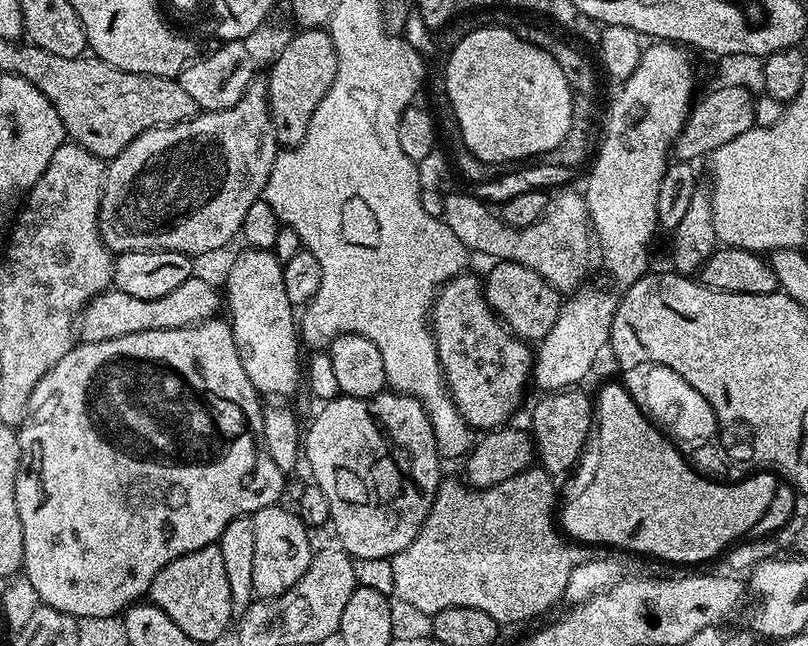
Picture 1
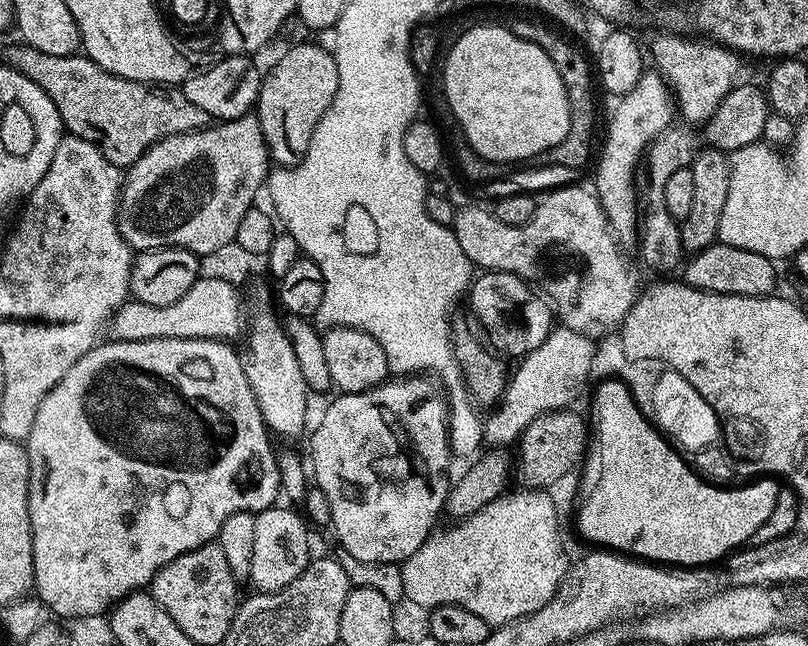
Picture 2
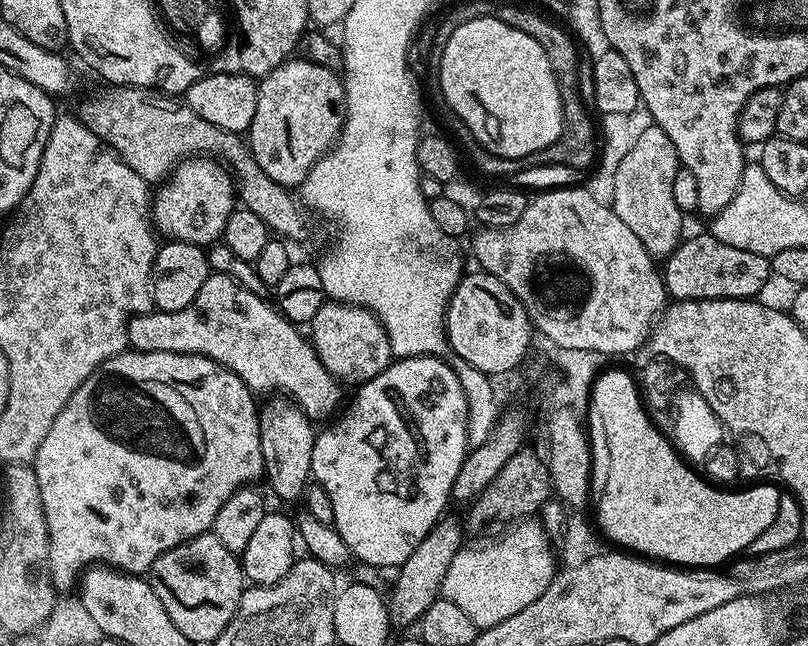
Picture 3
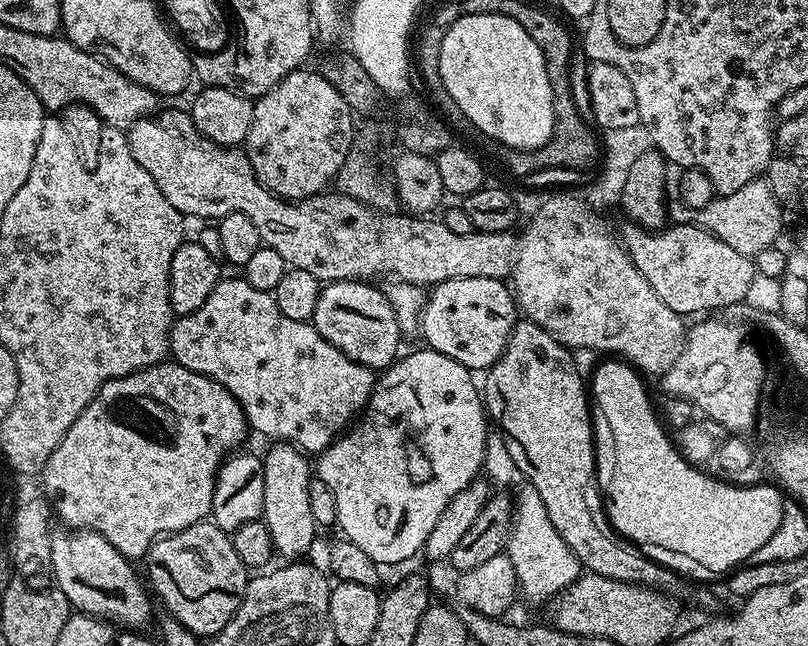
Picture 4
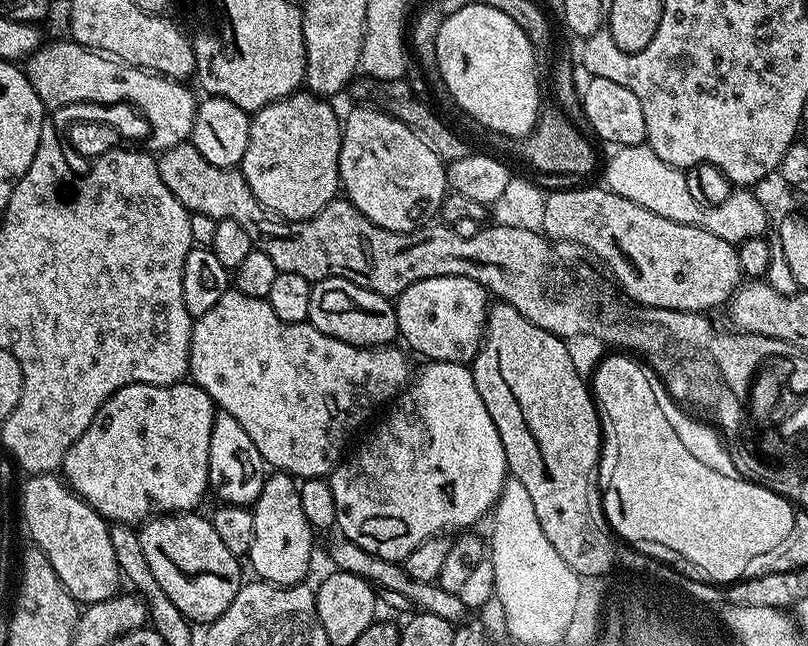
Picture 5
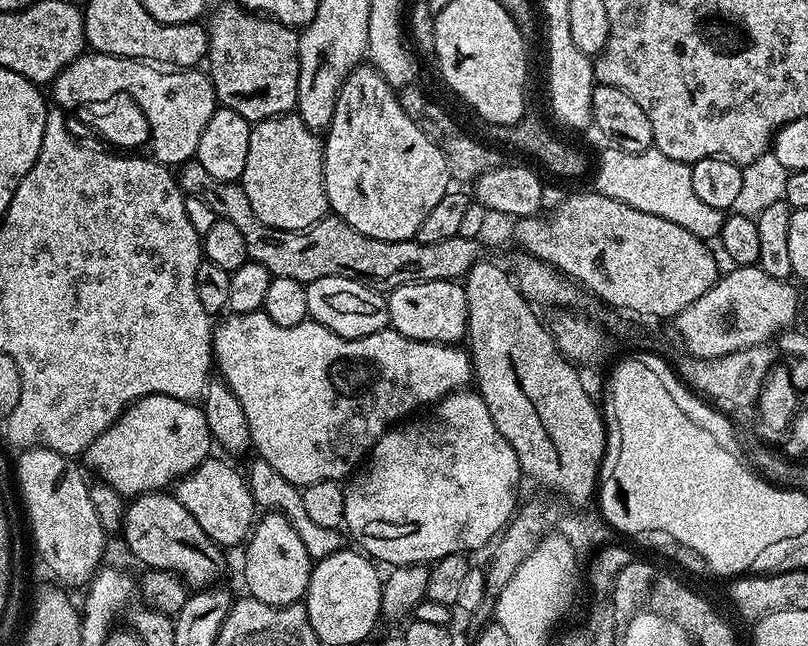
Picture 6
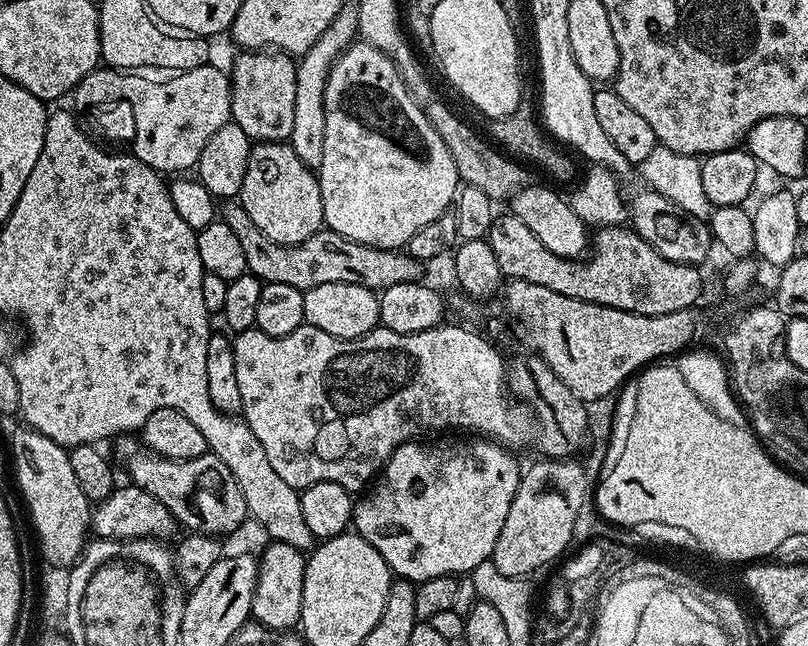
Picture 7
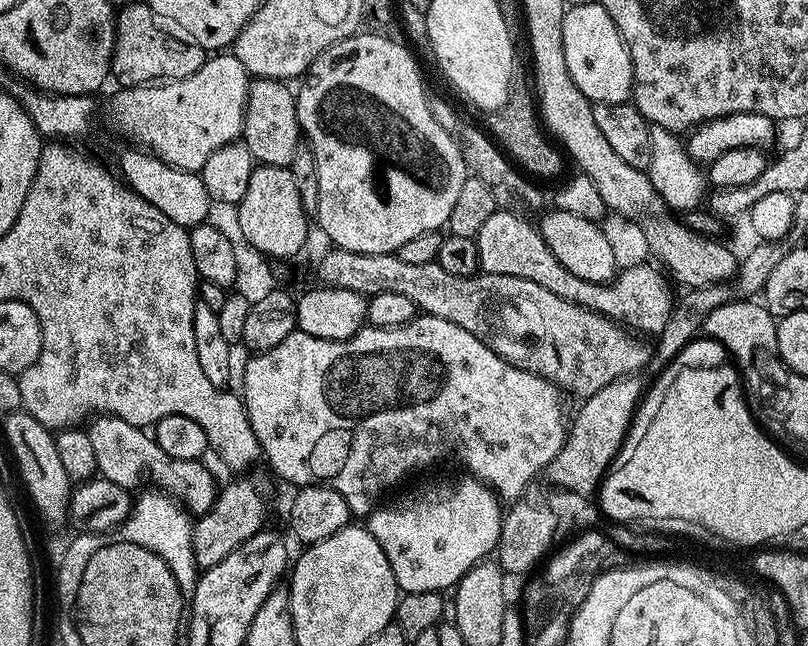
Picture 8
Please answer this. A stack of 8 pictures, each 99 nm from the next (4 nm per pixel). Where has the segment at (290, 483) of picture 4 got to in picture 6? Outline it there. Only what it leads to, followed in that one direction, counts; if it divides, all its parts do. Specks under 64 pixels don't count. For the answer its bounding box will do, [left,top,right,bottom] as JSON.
[244,511,313,606]

